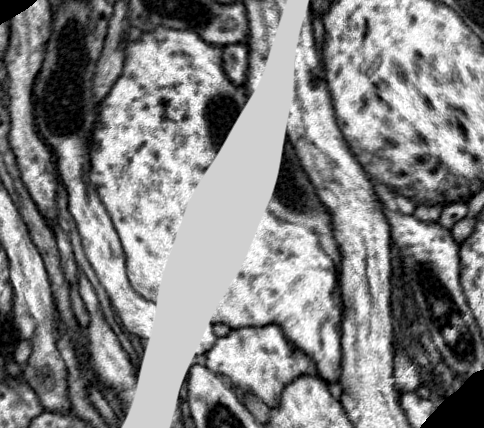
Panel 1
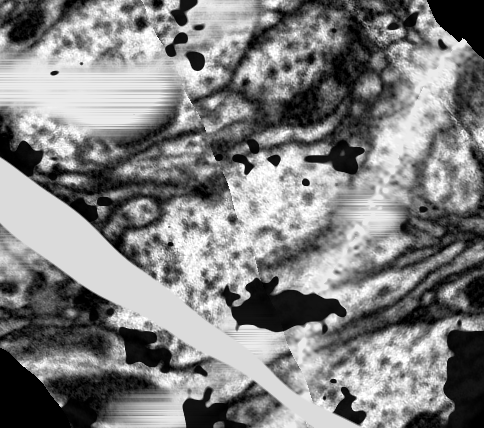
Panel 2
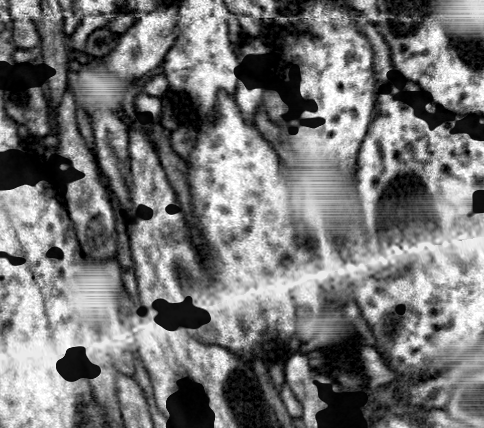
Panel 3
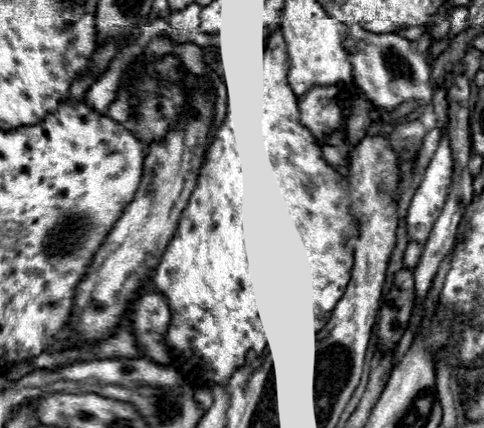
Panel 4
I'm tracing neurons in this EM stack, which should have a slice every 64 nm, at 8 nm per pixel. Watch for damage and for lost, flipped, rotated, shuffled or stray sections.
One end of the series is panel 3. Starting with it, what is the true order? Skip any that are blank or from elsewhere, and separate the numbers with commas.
3, 2, 4, 1

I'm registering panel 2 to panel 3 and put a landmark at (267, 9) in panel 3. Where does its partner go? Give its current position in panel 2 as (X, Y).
(397, 51)

